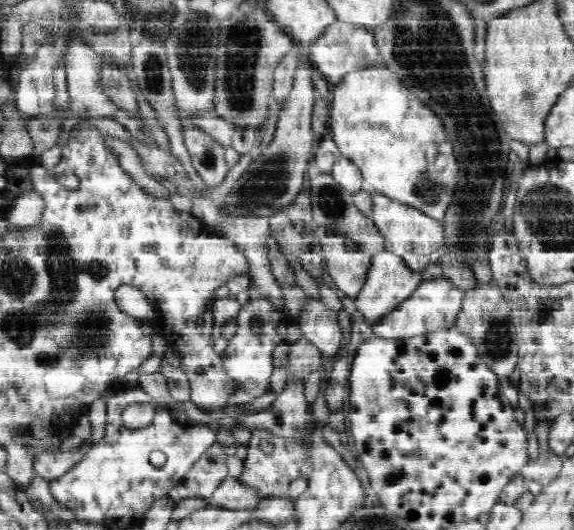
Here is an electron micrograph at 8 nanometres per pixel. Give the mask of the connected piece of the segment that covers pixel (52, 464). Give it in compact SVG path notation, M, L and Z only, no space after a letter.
M88 439L84 441L82 447L76 452L61 453L59 450L55 452L43 452L36 457L36 475L42 476L47 480L60 477L68 472L72 466L77 465L84 459L84 455L88 453L93 441Z

